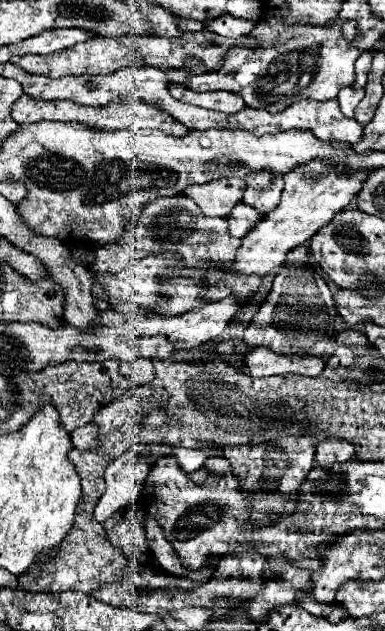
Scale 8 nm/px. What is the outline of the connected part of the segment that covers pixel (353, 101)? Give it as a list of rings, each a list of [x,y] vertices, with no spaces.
[[[353,86],[341,89],[337,95],[337,99],[342,113],[346,117],[353,118],[355,109],[364,95],[364,89],[355,89]]]

